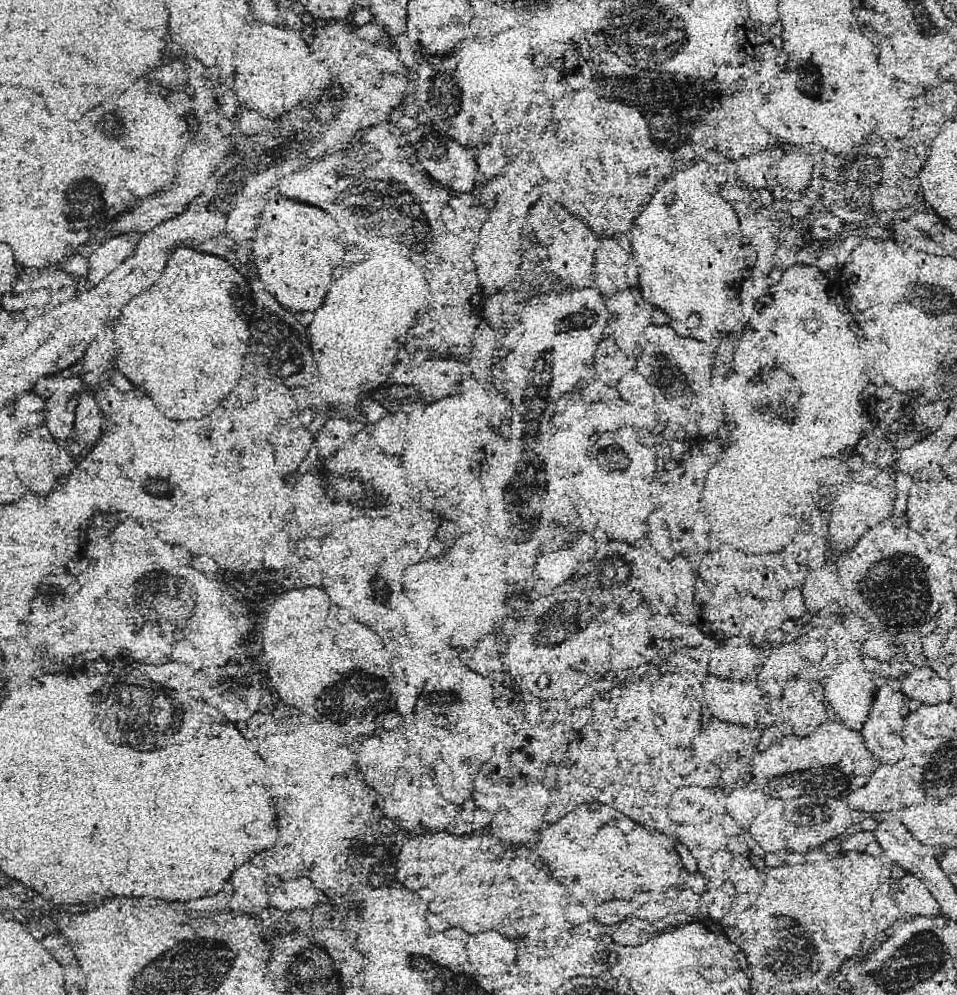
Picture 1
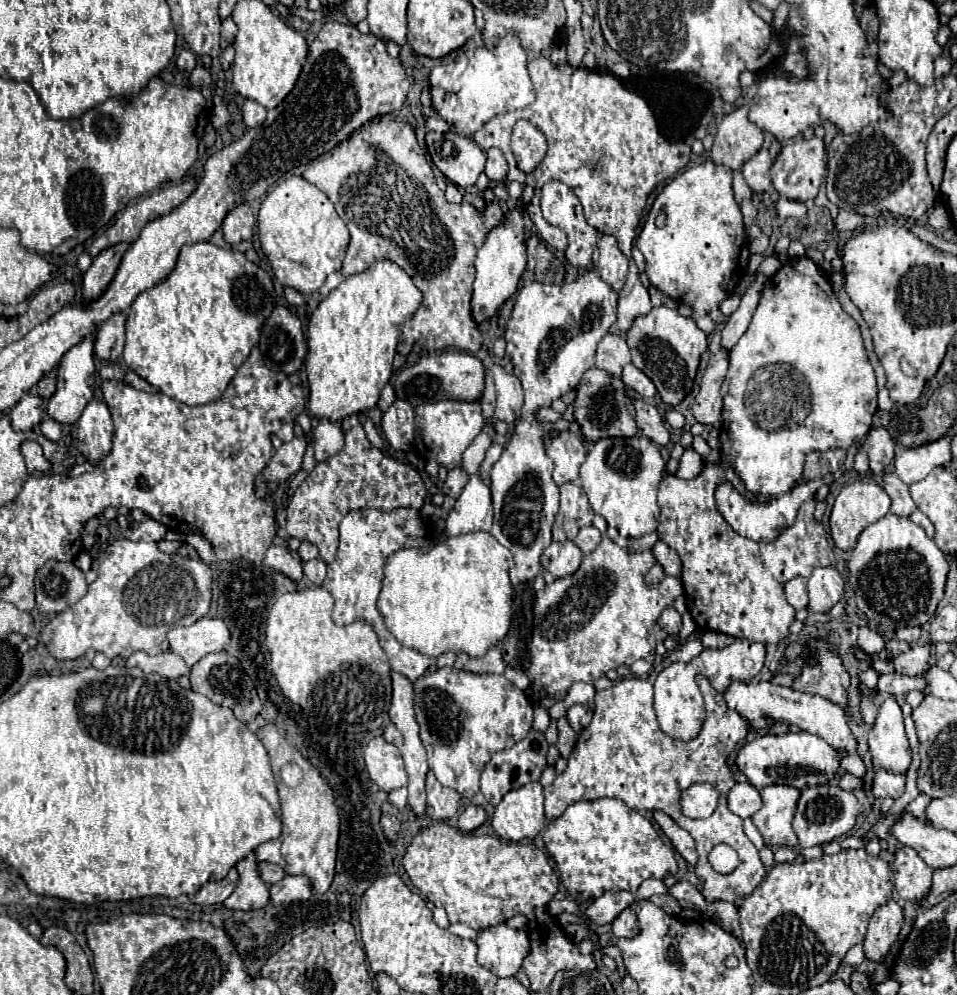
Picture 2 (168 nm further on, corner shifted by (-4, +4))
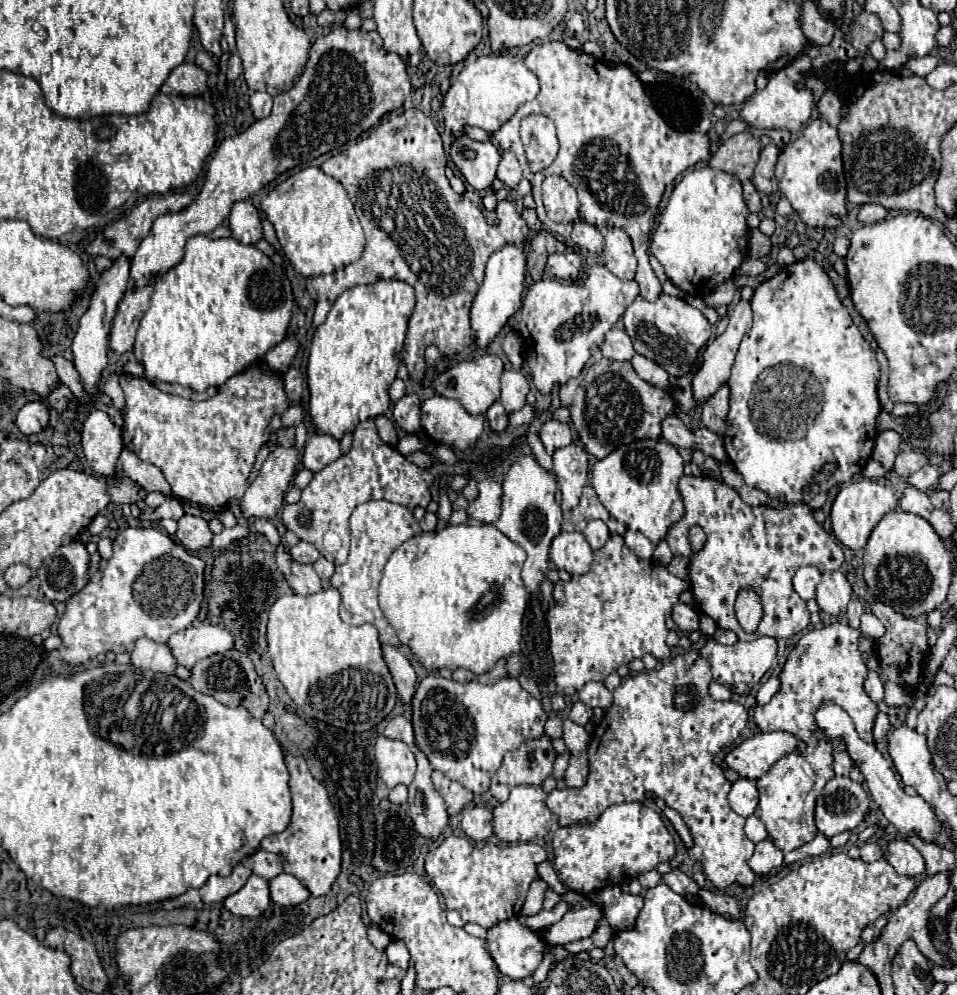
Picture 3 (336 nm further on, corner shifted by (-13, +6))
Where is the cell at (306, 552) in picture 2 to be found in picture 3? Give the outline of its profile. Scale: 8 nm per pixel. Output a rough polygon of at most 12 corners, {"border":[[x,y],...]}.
{"border":[[302,542],[288,548],[292,560],[312,564],[320,552],[312,544]]}

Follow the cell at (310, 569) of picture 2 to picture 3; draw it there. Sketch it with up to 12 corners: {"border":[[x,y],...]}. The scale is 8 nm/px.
{"border":[[320,556],[312,566],[322,580],[330,580],[334,564]]}

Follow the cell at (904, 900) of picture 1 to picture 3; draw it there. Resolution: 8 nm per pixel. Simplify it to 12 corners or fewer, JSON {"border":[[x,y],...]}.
{"border":[[904,838],[888,842],[884,860],[898,874],[918,878],[922,854]]}

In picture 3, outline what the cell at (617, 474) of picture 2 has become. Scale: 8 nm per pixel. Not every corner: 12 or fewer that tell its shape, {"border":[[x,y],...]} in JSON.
{"border":[[636,440],[592,468],[606,510],[652,544],[684,516],[684,460]]}

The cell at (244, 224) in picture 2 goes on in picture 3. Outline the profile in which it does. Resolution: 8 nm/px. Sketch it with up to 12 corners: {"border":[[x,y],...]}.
{"border":[[250,200],[232,206],[232,238],[246,246],[264,238],[258,210]]}

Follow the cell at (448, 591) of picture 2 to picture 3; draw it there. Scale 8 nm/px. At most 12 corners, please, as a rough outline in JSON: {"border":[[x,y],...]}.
{"border":[[494,524],[400,544],[378,600],[428,670],[520,650],[526,552]]}

